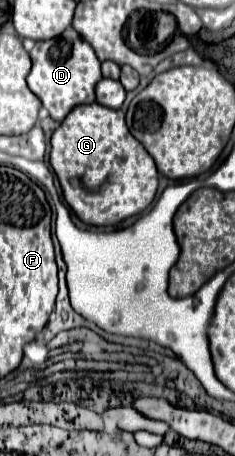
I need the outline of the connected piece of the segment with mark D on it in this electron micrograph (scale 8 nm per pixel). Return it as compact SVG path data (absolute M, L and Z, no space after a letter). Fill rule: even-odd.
M73 27L65 29L55 39L37 41L31 51L31 61L33 69L27 75L27 85L41 99L43 107L55 121L63 121L75 105L95 101L95 85L103 77L101 61L97 59L91 45L73 31Z

